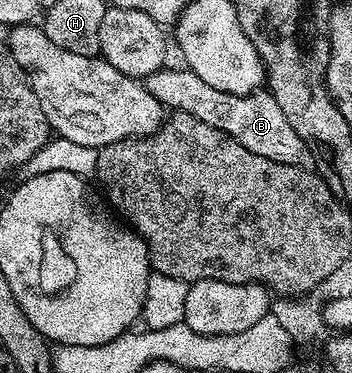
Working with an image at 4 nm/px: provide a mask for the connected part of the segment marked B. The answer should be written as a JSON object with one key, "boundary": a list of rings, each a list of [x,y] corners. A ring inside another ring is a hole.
{"boundary":[[[166,65],[143,81],[147,93],[151,93],[162,107],[173,113],[182,111],[191,117],[199,117],[199,121],[207,121],[207,125],[215,125],[215,129],[235,137],[243,149],[251,149],[251,153],[259,153],[259,157],[267,157],[267,161],[314,170],[311,149],[307,149],[303,137],[291,129],[283,109],[279,109],[279,101],[275,101],[268,90],[258,89],[251,95],[223,93],[223,89],[207,85],[207,81],[202,81],[194,71],[178,67]]]}

